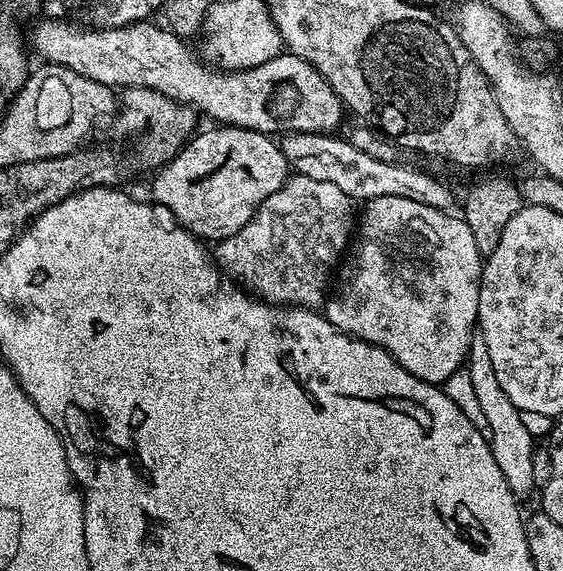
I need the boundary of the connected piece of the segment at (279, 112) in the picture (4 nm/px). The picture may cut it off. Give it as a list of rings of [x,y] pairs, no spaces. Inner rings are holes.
[[[39,20],[29,28],[29,48],[40,57],[40,61],[49,64],[60,64],[69,70],[77,70],[77,74],[85,74],[85,78],[93,78],[93,82],[101,82],[110,88],[123,90],[128,88],[148,88],[154,92],[165,94],[178,104],[185,104],[195,109],[196,113],[208,116],[208,121],[219,126],[232,128],[248,128],[254,132],[268,134],[290,134],[292,132],[321,132],[331,134],[343,120],[345,105],[343,99],[335,93],[321,78],[321,74],[309,62],[299,56],[280,54],[269,58],[269,62],[261,62],[261,66],[240,68],[238,70],[220,70],[210,63],[204,62],[198,55],[191,53],[186,39],[175,35],[170,28],[151,24],[152,22],[125,25],[124,28],[103,29],[78,28],[67,20]]]

